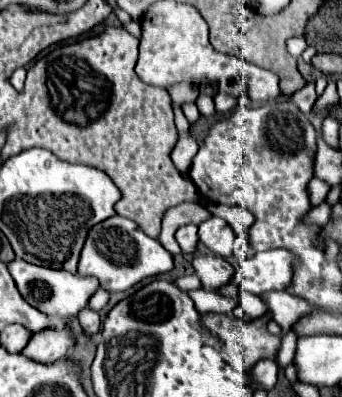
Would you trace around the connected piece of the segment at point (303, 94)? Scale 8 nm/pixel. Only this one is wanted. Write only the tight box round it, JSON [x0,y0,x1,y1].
[292,81,317,114]

